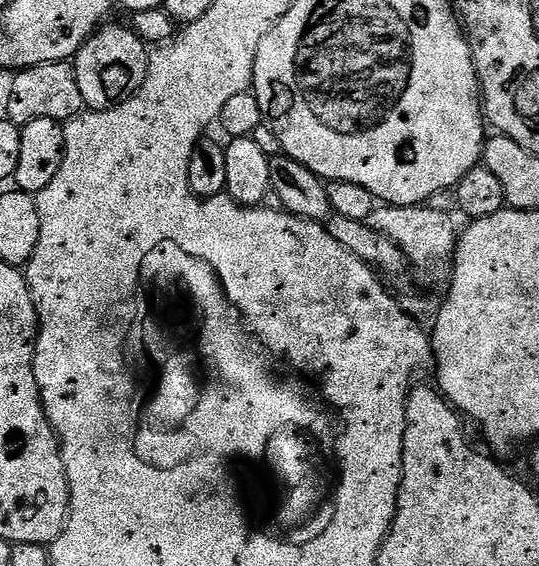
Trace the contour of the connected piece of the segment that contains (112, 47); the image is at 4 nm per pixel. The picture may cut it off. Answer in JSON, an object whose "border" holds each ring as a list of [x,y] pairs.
{"border":[[[113,22],[98,27],[97,32],[77,50],[72,64],[86,108],[95,111],[106,111],[124,99],[130,99],[147,77],[150,48],[144,39],[137,36],[132,26],[120,27]]]}

